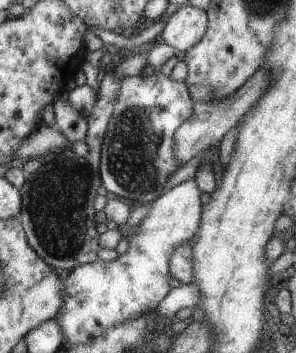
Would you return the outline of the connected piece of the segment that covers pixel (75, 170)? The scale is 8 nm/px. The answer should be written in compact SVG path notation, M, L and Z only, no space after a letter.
M113 71L102 73L96 101L86 118L84 142L88 146L87 154L81 158L74 155L74 160L55 160L53 164L39 165L37 170L26 175L25 182L19 188L22 206L17 218L24 227L28 243L53 270L70 271L76 266L98 260L96 252L100 247L97 245L98 234L93 219L93 200L97 196L95 190L100 185L98 164L101 143L122 80Z

